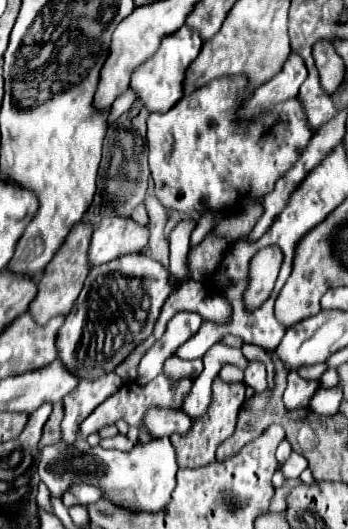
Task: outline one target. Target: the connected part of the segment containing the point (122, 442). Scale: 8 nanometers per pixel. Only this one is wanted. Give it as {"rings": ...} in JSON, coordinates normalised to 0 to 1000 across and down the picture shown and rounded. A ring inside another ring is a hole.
{"rings":[[[339,820],[339,824],[328,824],[328,828],[305,828],[305,832],[287,832],[287,843],[293,847],[328,847],[328,851],[356,851],[356,854],[368,854],[385,839],[362,828],[362,824],[351,824],[351,820]]]}

